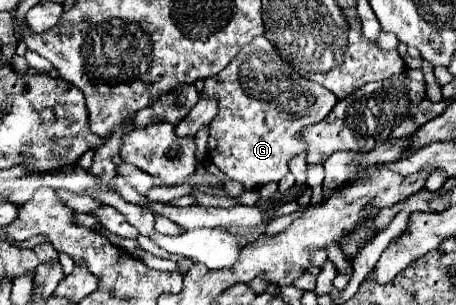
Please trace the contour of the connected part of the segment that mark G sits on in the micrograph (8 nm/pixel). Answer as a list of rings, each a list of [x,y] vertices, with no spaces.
[[[258,36],[246,44],[246,48],[242,48],[242,52],[238,52],[238,56],[222,72],[218,72],[218,76],[206,78],[204,84],[202,94],[216,96],[220,100],[220,110],[210,124],[208,156],[230,180],[242,184],[244,190],[260,190],[264,184],[272,180],[278,182],[282,176],[286,176],[288,162],[306,150],[306,144],[298,138],[298,132],[308,124],[322,122],[338,102],[330,90],[312,80],[296,76],[264,36]]]

